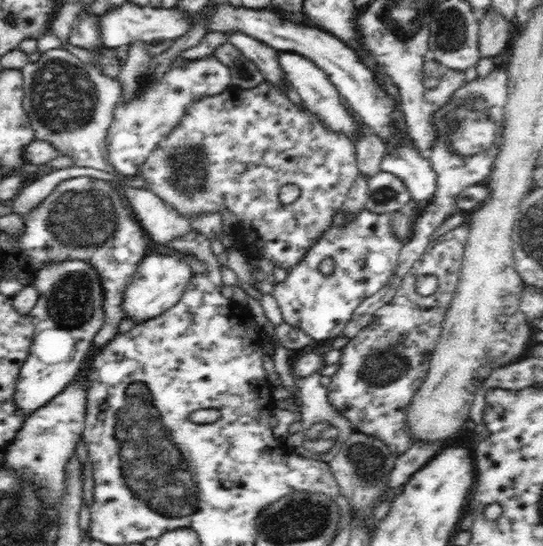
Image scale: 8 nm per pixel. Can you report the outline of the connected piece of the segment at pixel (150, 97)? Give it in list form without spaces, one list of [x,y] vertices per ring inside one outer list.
[[[216,57],[191,60],[179,68],[173,66],[159,81],[139,85],[132,102],[121,102],[114,110],[114,118],[106,137],[107,157],[111,168],[125,176],[138,176],[142,163],[150,156],[187,114],[189,107],[205,97],[224,92],[231,82],[229,67]]]

